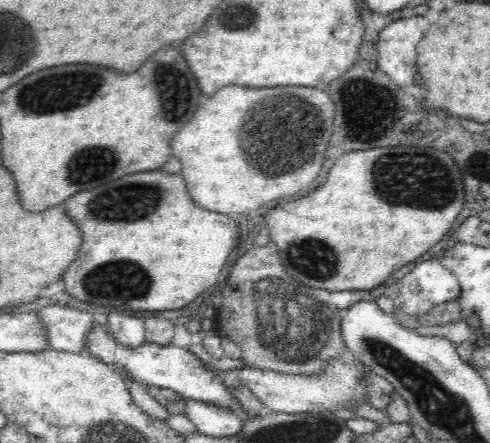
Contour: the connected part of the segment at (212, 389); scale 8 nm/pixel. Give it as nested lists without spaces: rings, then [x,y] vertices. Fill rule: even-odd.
[[[95,323],[87,335],[86,353],[95,360],[104,362],[109,368],[116,370],[118,374],[130,375],[131,381],[140,380],[142,384],[172,389],[183,398],[201,400],[218,406],[227,406],[243,417],[243,420],[250,419],[250,415],[246,415],[242,411],[238,399],[234,398],[230,391],[224,387],[221,379],[217,378],[207,368],[206,364],[202,364],[198,358],[191,356],[188,347],[158,345],[145,341],[141,346],[128,348],[118,345],[107,325]]]

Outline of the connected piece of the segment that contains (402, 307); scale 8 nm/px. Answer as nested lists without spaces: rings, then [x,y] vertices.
[[[428,259],[420,263],[415,262],[406,269],[404,277],[399,280],[399,290],[393,296],[393,304],[397,311],[420,316],[427,314],[430,308],[451,299],[459,299],[461,286],[457,276],[446,267],[442,266],[439,260]]]

